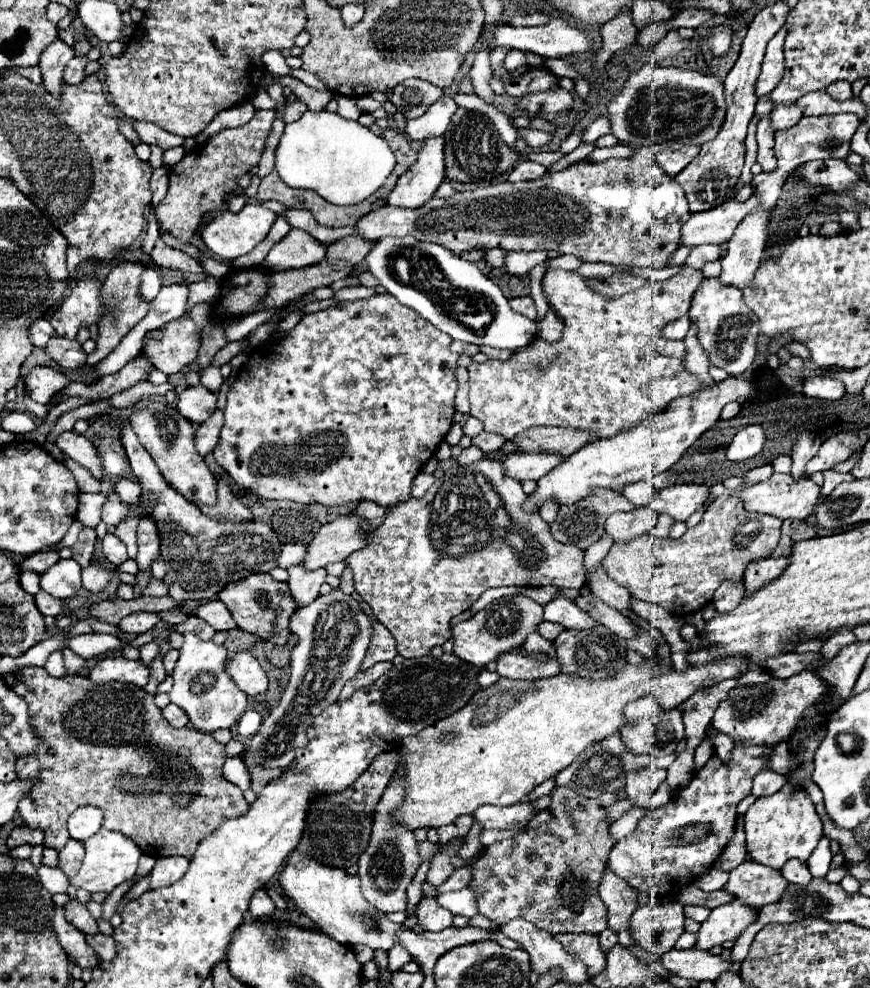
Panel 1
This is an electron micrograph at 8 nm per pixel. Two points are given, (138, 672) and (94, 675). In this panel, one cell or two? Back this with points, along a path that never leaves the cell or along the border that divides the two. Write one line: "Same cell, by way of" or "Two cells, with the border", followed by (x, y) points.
Same cell, by way of (109, 672)

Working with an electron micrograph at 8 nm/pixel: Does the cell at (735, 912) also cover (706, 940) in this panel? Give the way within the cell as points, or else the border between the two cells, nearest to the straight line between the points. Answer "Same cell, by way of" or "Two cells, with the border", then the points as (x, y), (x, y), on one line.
Same cell, by way of (705, 934)

